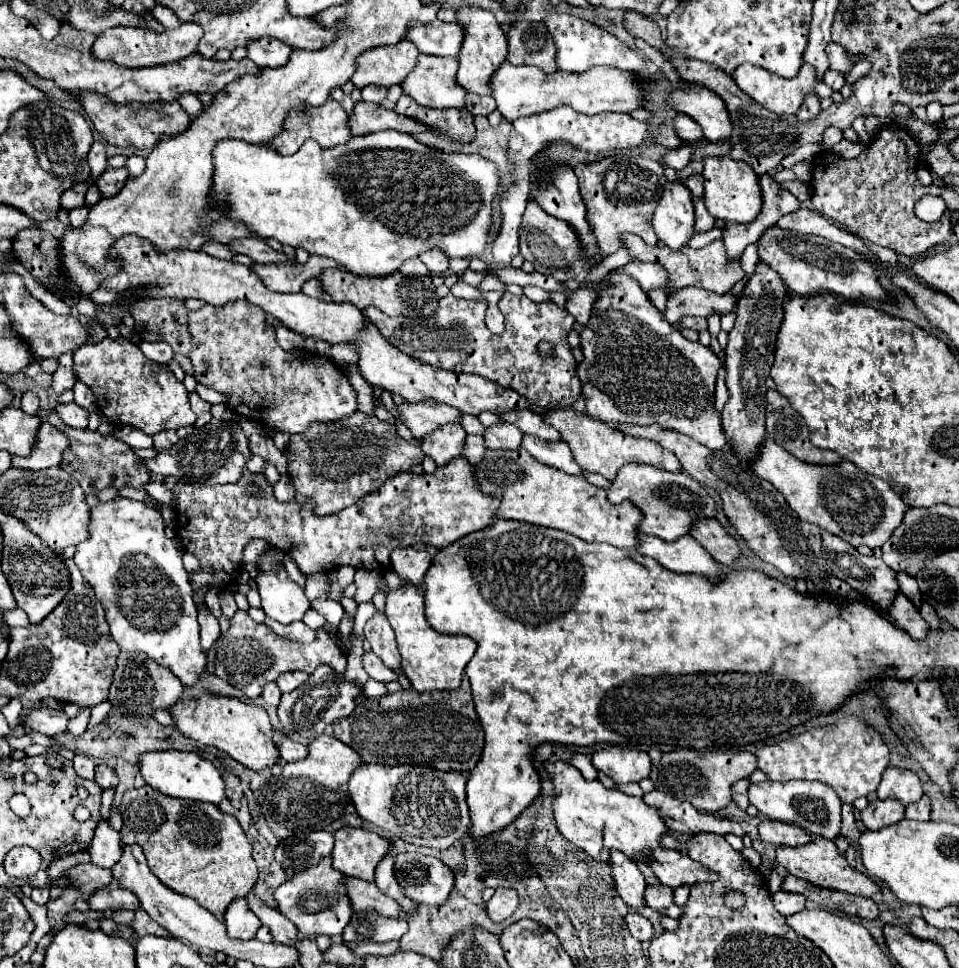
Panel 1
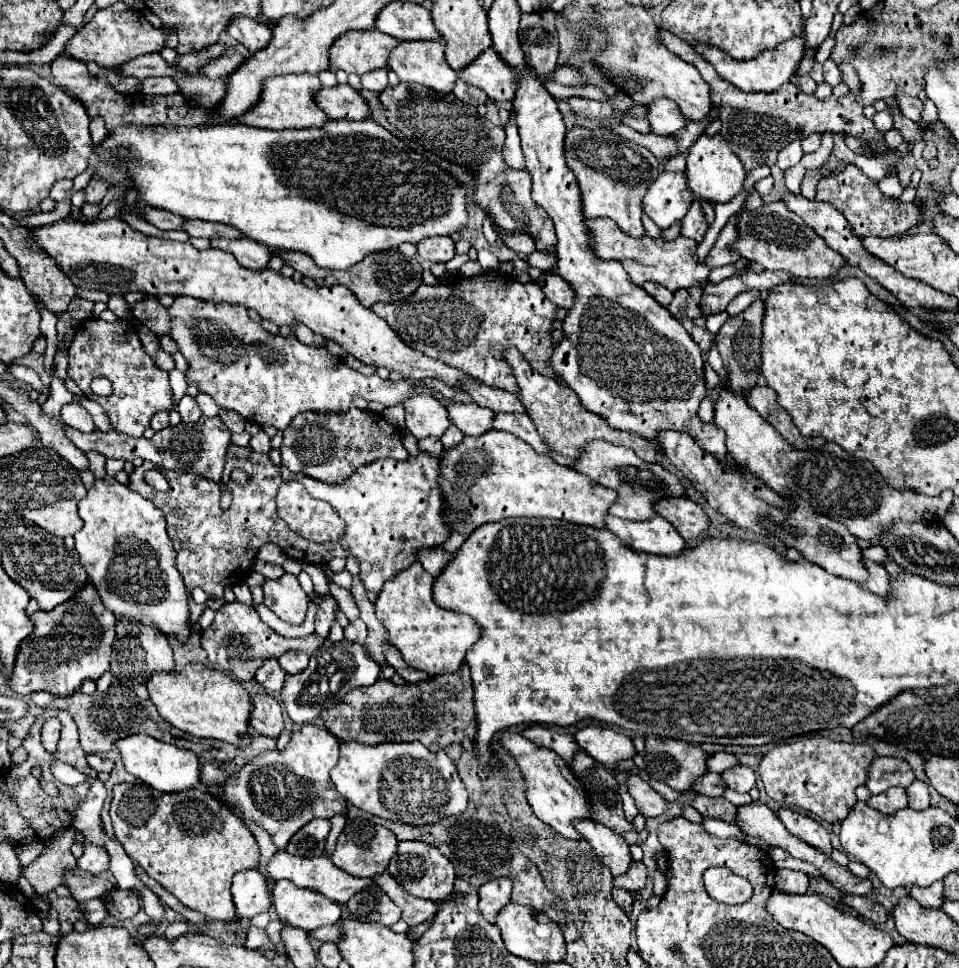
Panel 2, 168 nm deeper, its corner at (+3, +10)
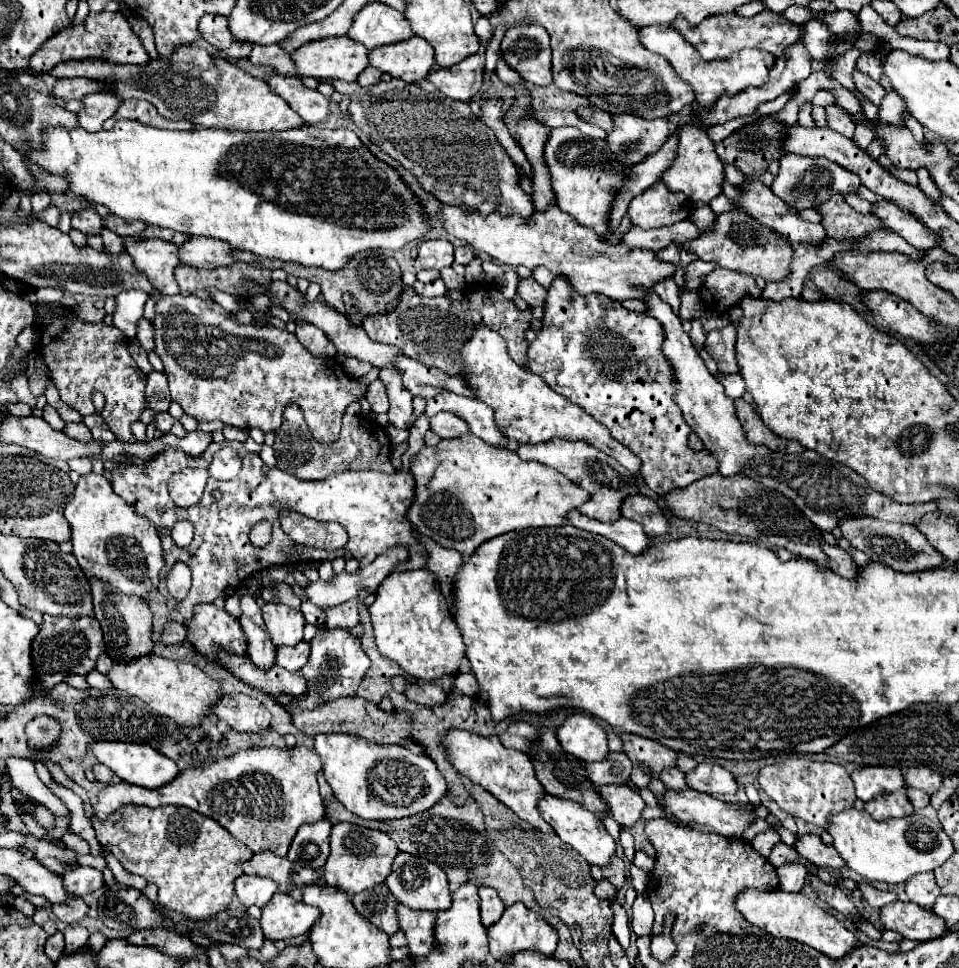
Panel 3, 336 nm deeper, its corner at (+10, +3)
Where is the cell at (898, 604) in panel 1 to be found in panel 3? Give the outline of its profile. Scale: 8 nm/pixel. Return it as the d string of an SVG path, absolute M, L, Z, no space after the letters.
M822 544L822 550L828 558L828 566L838 572L840 576L844 578L854 578L856 576L856 564L852 562L852 558L846 554L846 550L838 548L838 546L832 546L832 544Z

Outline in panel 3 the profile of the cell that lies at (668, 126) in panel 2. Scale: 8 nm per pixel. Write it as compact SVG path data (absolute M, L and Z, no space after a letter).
M616 114L614 128L608 130L606 142L614 160L632 168L636 162L642 162L646 156L660 150L668 140L668 120L644 120L632 114Z

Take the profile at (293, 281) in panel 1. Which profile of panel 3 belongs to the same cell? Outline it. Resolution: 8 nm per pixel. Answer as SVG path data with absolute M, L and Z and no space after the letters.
M188 238L180 248L180 264L194 268L220 268L234 262L232 248L226 242L216 242L212 238Z

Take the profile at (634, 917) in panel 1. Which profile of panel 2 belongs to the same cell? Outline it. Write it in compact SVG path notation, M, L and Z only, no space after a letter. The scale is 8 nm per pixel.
M613 889L613 899L619 903L619 907L623 909L623 911L627 911L629 913L629 909L633 907L633 897L631 897L631 893L629 891L623 891L623 889Z

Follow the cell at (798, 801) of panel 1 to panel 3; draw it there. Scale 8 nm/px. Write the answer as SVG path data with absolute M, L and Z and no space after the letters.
M700 762L694 770L686 772L686 782L692 790L706 792L710 796L734 794L738 788L734 776L726 768L712 762Z

